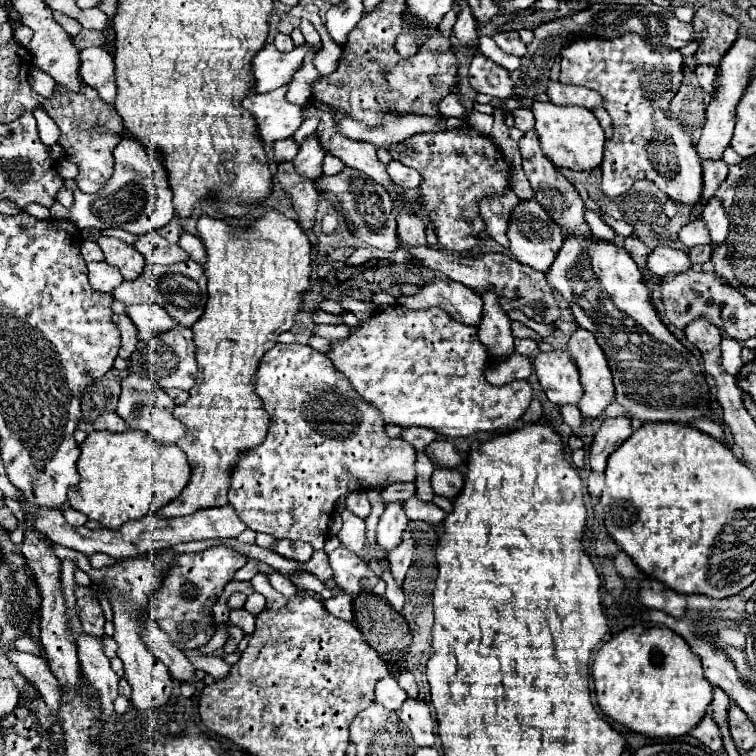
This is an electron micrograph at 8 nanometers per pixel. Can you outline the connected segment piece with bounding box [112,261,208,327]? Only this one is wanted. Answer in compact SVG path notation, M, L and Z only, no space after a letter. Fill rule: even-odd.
M184 261L176 265L148 265L146 273L138 277L136 281L122 281L122 285L112 293L116 301L124 305L132 303L158 303L160 307L166 309L166 313L178 323L178 325L188 325L192 327L206 305L206 277L202 267L196 261Z

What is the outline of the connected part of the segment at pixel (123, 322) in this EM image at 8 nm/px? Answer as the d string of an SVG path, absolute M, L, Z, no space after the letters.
M122 313L122 315L112 315L112 321L116 323L116 327L120 329L120 335L122 335L122 347L120 347L120 357L122 359L128 359L136 347L136 341L138 341L138 329L136 325L132 325L132 321Z

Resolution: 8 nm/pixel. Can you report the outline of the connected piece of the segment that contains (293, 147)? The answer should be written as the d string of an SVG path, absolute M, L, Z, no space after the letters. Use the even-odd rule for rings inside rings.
M282 139L274 143L274 159L278 163L292 161L292 157L296 157L296 151L298 151L298 145L292 139Z

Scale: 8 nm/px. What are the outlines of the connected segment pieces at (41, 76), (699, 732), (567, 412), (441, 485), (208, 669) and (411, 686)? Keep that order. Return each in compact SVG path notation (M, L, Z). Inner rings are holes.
M34 67L30 72L29 81L32 89L38 94L46 98L50 98L52 96L56 83L47 73L44 73L39 68Z
M704 715L704 719L690 731L692 737L696 737L698 741L702 741L706 747L710 747L712 751L722 751L722 737L720 737L720 729L716 729L716 723L712 721L710 715Z
M564 405L564 407L560 407L560 411L562 411L564 423L574 431L574 435L578 435L580 429L582 429L582 417L580 417L578 407L574 407L574 405Z
M434 469L430 481L432 481L432 489L436 495L444 495L452 499L460 493L464 479L458 469Z
M186 651L190 663L194 665L194 669L202 669L204 673L212 675L214 679L226 677L230 673L230 665L222 659L222 657L214 657L214 655L200 655L198 651Z
M402 671L400 677L398 677L398 683L400 683L400 687L408 693L408 697L418 697L418 685L416 685L416 681L414 681L412 671Z

